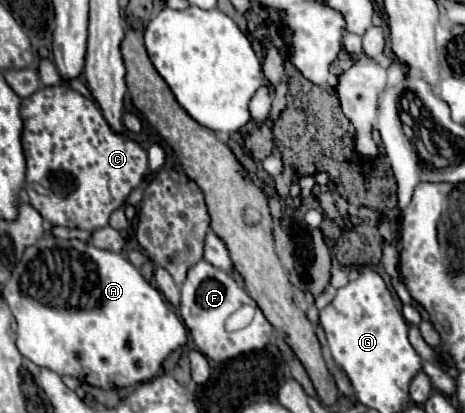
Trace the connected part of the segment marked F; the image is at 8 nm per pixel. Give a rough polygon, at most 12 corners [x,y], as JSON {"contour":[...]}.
{"contour":[[199,261],[181,285],[181,317],[217,361],[263,351],[273,327],[261,311],[225,331],[247,293]]}

